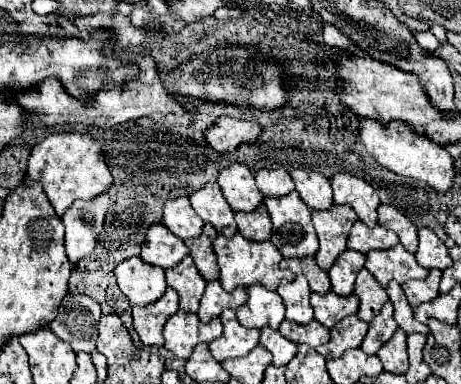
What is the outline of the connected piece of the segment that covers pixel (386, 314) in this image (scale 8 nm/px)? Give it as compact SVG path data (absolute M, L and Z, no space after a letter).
M386 302L380 310L380 314L370 322L370 330L362 342L362 350L366 354L376 354L380 350L382 344L386 344L386 340L392 338L392 334L396 332L398 324L394 322L394 316L392 316L392 306L390 302Z

